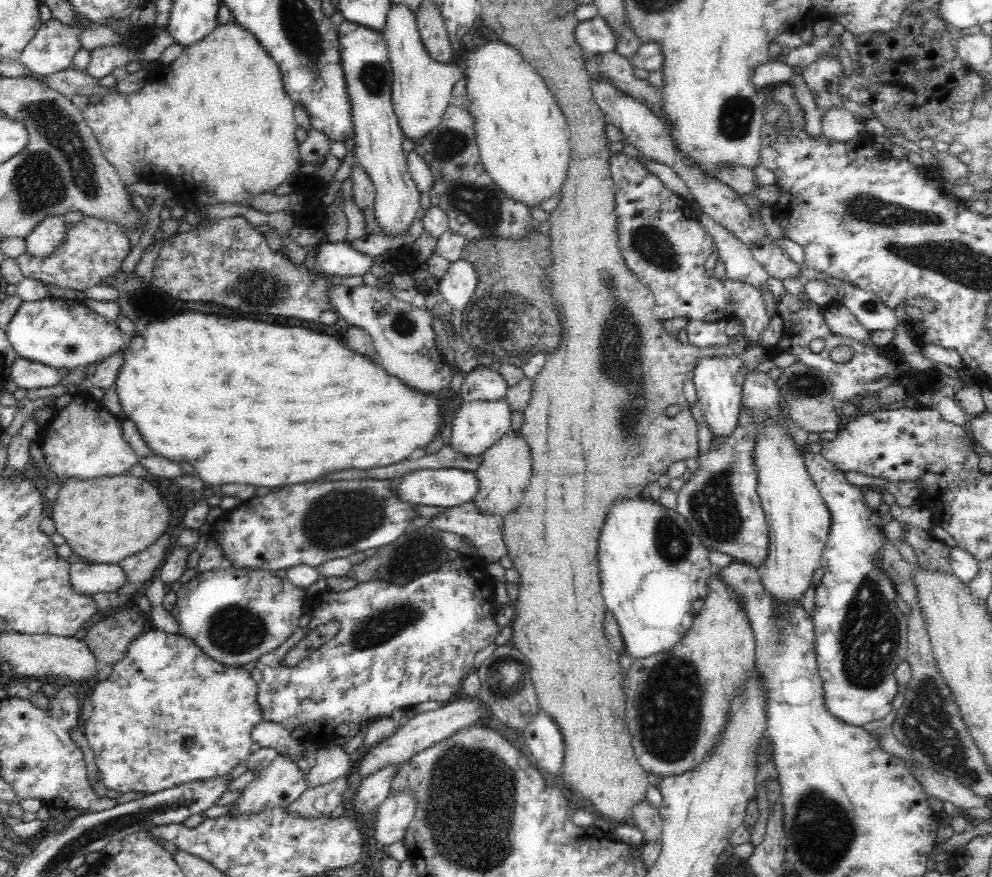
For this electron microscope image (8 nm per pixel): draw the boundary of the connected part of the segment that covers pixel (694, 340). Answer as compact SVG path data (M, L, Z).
M688 320L684 330L689 342L694 346L728 346L730 337L726 334L725 325L725 320L716 322Z

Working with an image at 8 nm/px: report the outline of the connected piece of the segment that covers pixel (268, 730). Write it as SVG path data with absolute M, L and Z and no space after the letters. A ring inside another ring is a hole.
M262 720L252 728L250 736L252 742L258 742L262 747L273 748L280 754L295 754L298 758L304 754L304 742L295 739L282 724Z

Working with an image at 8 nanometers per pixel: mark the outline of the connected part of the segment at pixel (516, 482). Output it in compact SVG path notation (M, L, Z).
M509 429L492 448L482 454L482 463L475 470L478 477L478 494L470 502L476 504L482 513L491 516L510 516L521 503L525 488L531 477L532 458L530 446L520 434Z

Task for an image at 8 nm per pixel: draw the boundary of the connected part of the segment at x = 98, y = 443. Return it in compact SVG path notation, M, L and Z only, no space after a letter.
M77 393L63 410L56 410L53 420L38 432L46 465L58 478L96 479L121 475L139 463L139 457L124 440L122 424L99 400Z

